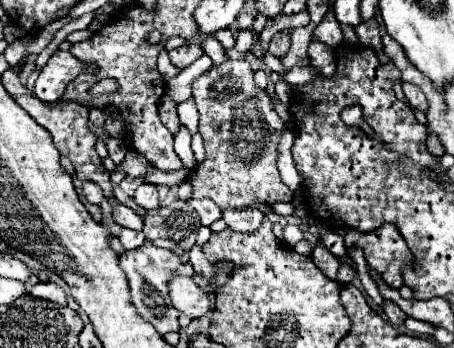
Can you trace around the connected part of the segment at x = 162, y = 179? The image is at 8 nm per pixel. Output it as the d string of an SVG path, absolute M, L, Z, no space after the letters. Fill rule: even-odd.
M182 167L180 171L176 173L164 173L160 169L154 169L154 173L146 175L146 181L154 183L154 185L178 185L180 181L184 181L188 177L188 169Z

